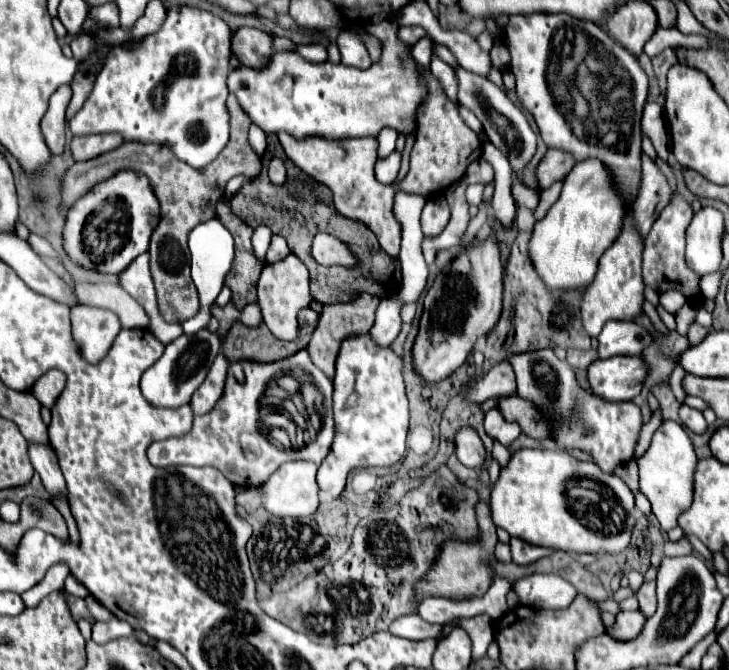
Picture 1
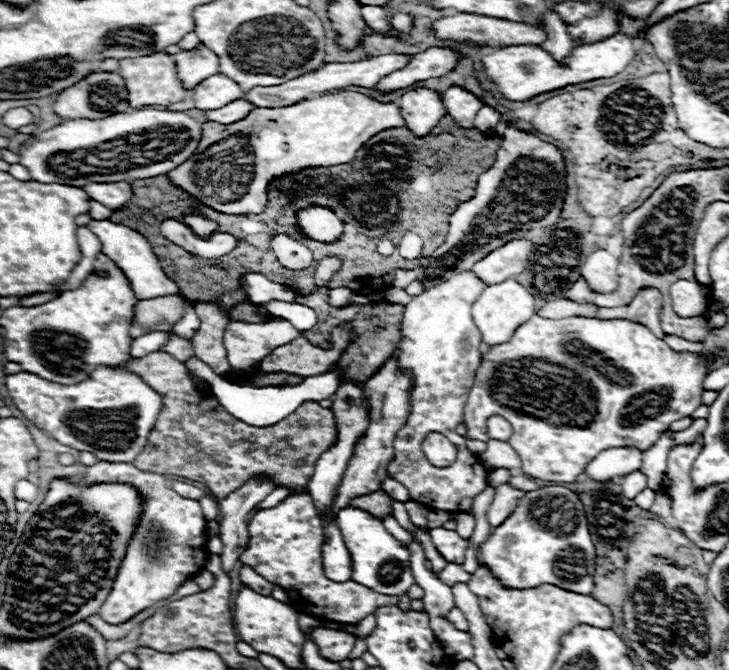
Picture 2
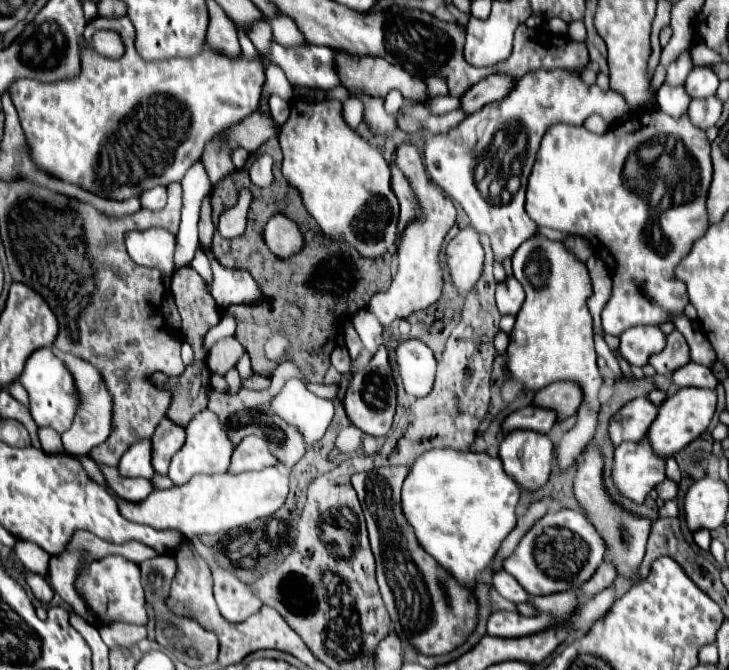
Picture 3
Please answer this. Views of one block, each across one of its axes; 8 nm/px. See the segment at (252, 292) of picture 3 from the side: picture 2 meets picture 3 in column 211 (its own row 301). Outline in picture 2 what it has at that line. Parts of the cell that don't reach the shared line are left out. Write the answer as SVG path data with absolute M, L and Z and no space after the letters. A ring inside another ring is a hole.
M246 274L242 278L242 288L248 292L252 302L266 302L266 300L294 302L294 296L296 296L290 288L274 284L262 274Z

